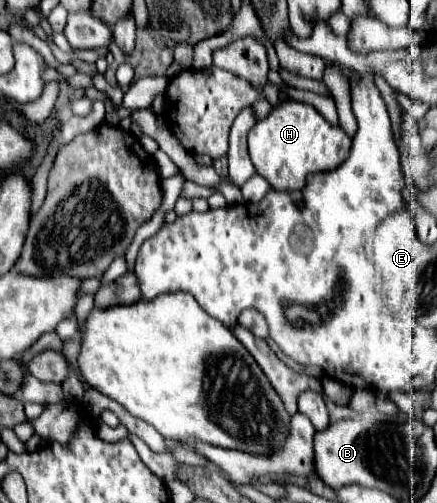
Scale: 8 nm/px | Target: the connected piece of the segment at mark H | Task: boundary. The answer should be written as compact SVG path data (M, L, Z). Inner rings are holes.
M283 101L247 135L249 157L255 171L267 179L275 191L301 191L307 177L337 169L349 155L351 139L339 127L331 127L323 115L309 103Z

